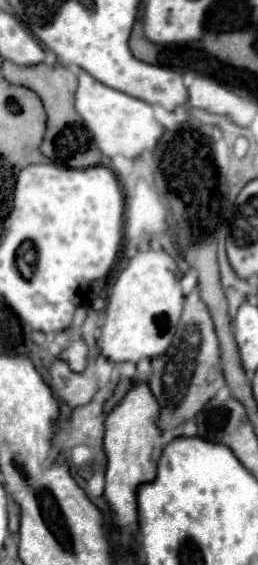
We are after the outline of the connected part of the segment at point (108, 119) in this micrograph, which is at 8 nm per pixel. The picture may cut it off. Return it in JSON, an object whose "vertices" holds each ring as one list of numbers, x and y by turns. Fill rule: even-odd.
{"vertices":[[80,71,78,77,76,111,84,119,84,125,90,131,92,139,96,141,96,147,110,159,116,155,138,159,144,151,154,151,160,137,164,135,164,127,154,119,152,105,136,97,130,97,122,91,110,89,84,71]]}

